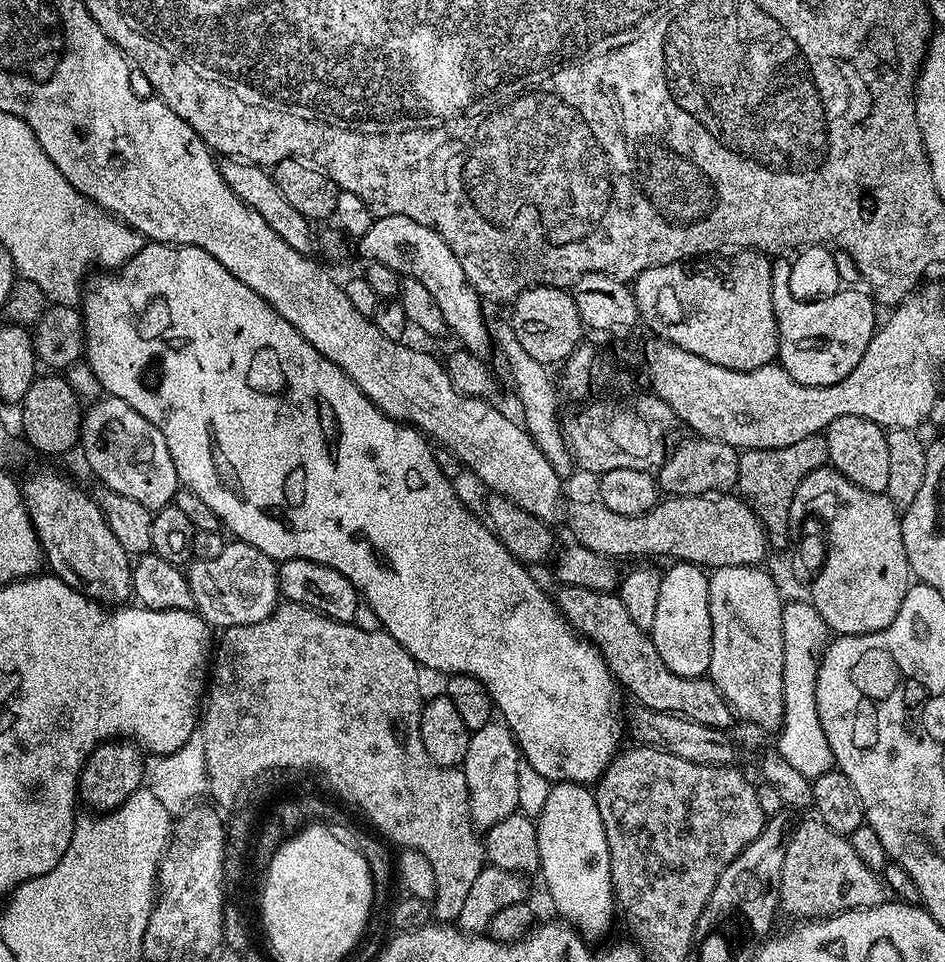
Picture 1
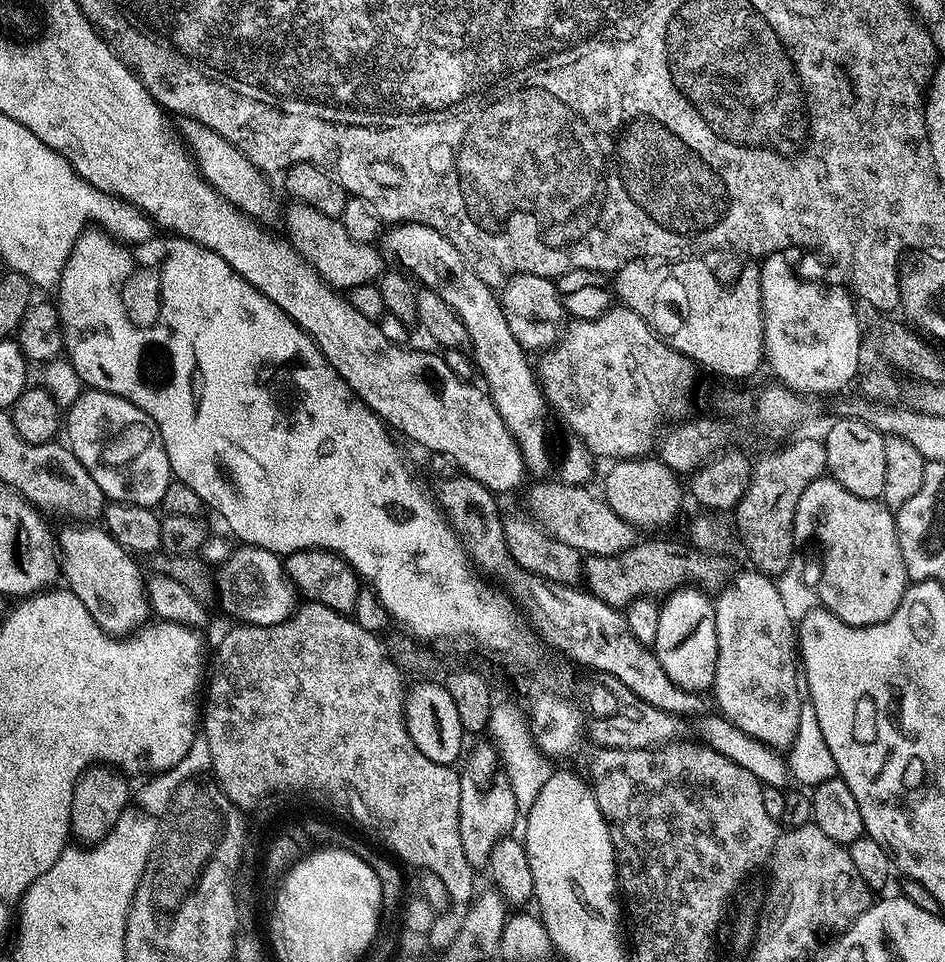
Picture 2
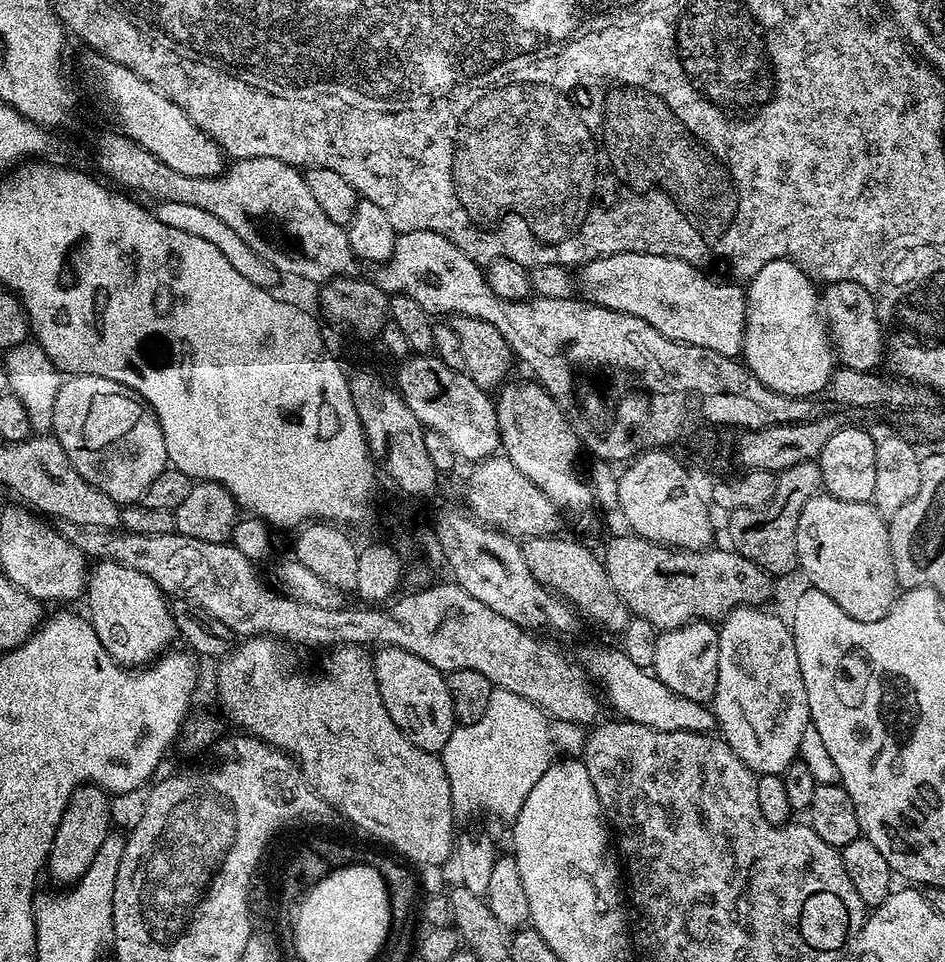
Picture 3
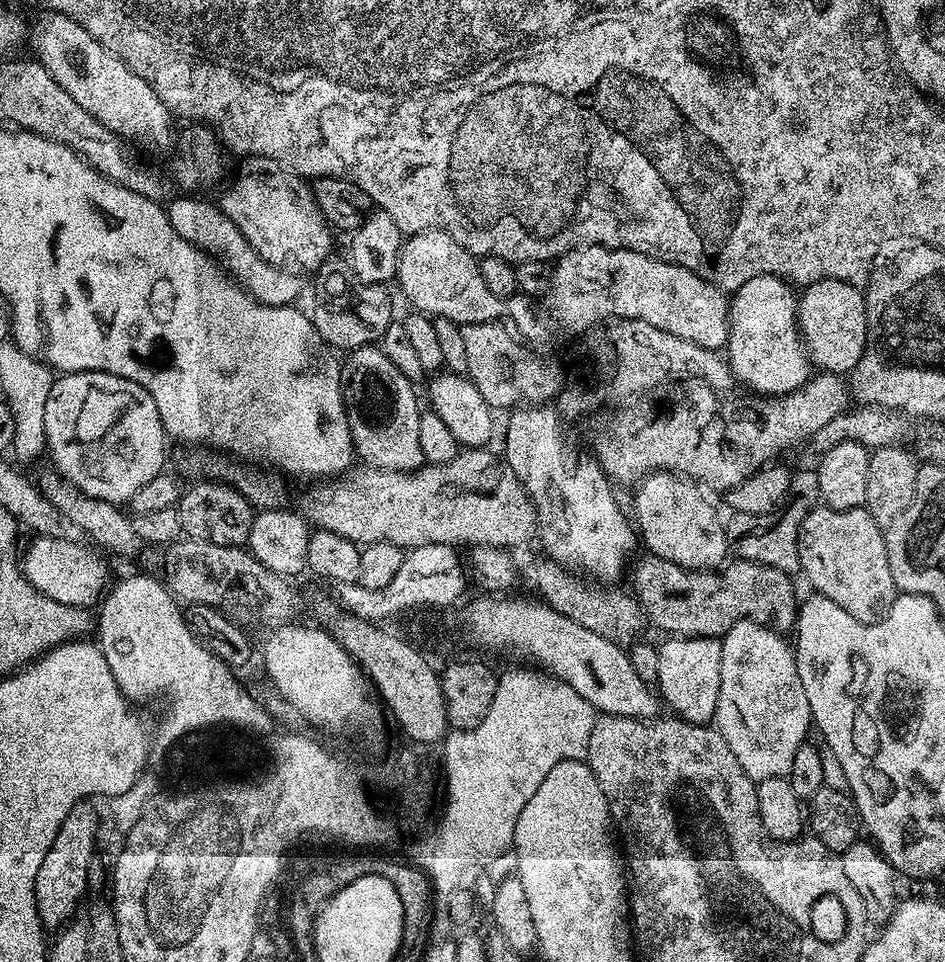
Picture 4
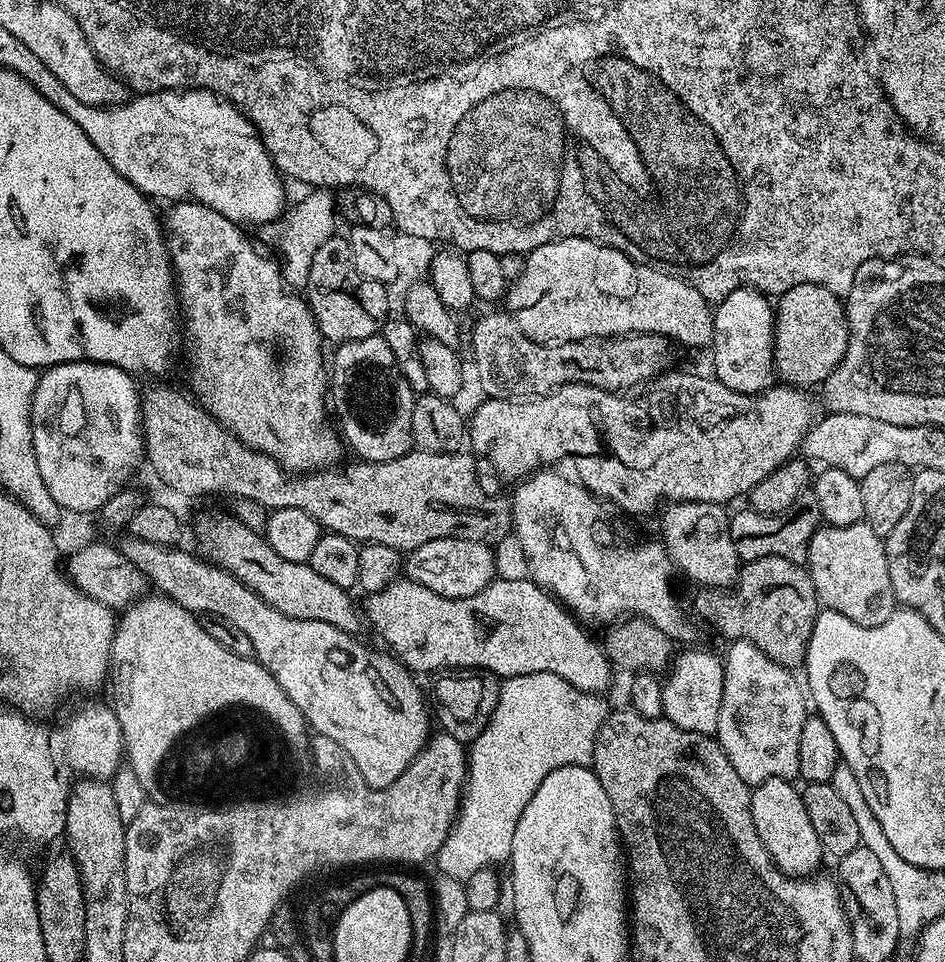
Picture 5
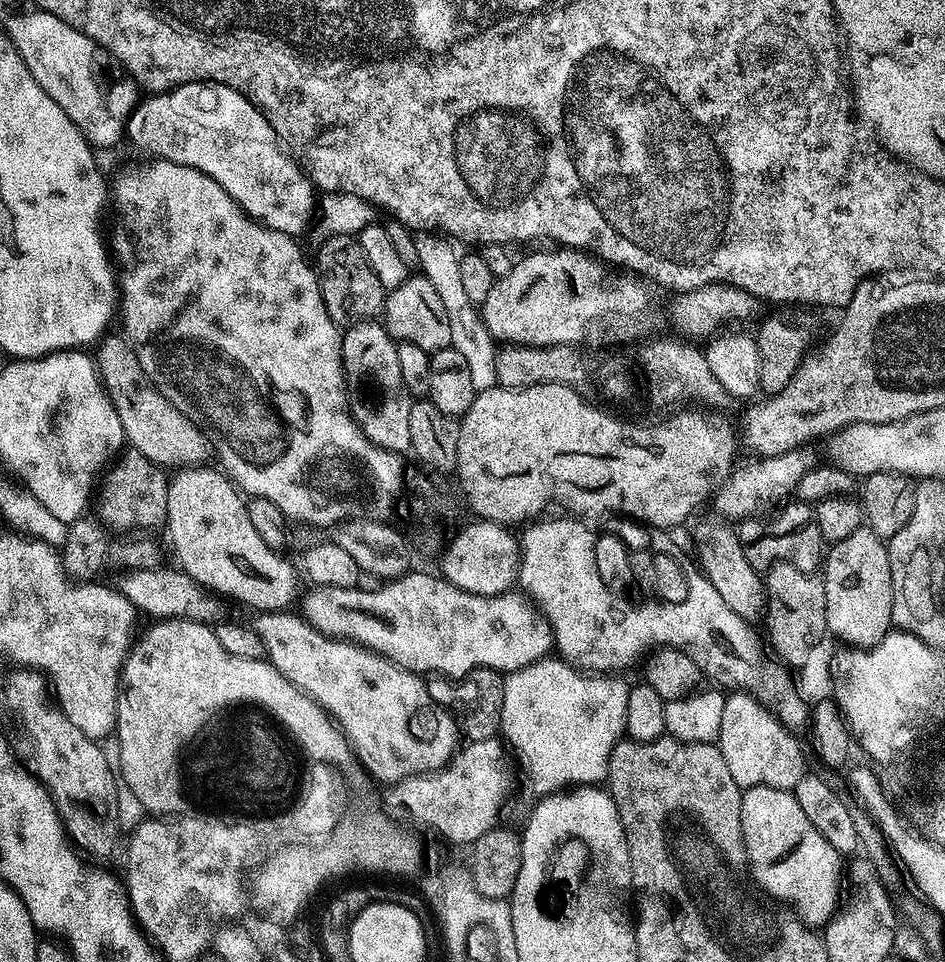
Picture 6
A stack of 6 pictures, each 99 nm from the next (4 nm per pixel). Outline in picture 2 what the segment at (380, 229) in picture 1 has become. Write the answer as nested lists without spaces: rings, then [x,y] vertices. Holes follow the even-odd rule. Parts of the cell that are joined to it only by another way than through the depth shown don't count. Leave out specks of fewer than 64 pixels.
[[[400,222],[389,228],[392,229],[389,232],[387,229],[386,240],[388,236],[388,248],[396,255],[397,262],[401,264],[397,265],[411,273],[417,281],[420,279],[419,283],[423,287],[434,290],[434,294],[438,294],[438,298],[442,298],[446,302],[446,306],[453,308],[458,316],[462,318],[468,330],[475,367],[478,372],[484,375],[483,387],[494,402],[498,414],[502,414],[502,422],[506,422],[506,430],[510,430],[510,434],[522,454],[525,469],[529,473],[546,471],[552,464],[552,456],[548,453],[550,405],[544,398],[544,390],[540,386],[533,365],[532,368],[528,365],[529,353],[518,342],[518,338],[514,338],[514,334],[510,334],[510,326],[506,322],[506,314],[502,314],[502,306],[497,293],[489,284],[482,282],[482,278],[473,270],[471,264],[465,260],[464,255],[446,237],[438,234],[438,230],[411,222]]]

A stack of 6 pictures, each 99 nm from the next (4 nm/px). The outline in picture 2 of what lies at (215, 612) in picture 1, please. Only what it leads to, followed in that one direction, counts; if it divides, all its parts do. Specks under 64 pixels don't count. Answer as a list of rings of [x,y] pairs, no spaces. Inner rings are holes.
[[[245,544],[232,551],[229,560],[219,565],[218,572],[218,592],[220,588],[225,604],[237,616],[237,621],[274,626],[289,620],[297,611],[297,587],[288,576],[283,559],[275,552]]]

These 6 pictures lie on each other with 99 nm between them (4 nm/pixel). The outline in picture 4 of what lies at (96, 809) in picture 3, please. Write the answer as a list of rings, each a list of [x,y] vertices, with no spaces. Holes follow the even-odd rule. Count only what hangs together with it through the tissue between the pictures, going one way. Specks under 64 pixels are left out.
[[[88,802],[75,804],[70,814],[66,814],[62,830],[58,830],[54,843],[50,850],[46,850],[46,858],[42,858],[42,866],[38,869],[34,894],[40,922],[45,929],[63,929],[75,917],[72,915],[75,914],[84,891],[89,891],[88,871],[94,866],[92,855],[96,852],[96,831],[100,828],[100,820],[90,805]]]

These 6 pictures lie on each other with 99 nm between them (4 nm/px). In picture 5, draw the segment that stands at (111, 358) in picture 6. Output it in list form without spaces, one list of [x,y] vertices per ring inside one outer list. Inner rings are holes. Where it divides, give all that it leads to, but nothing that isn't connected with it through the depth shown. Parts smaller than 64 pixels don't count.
[[[152,382],[148,389],[143,389],[140,397],[140,426],[144,430],[144,454],[147,463],[152,463],[152,468],[156,471],[156,476],[169,488],[172,492],[177,492],[180,496],[237,496],[237,501],[243,502],[249,500],[255,504],[260,504],[266,510],[273,510],[282,507],[300,507],[310,514],[311,518],[317,520],[321,529],[329,532],[336,532],[339,536],[345,536],[357,542],[364,544],[381,544],[382,546],[390,546],[396,548],[401,554],[413,552],[418,546],[426,546],[426,542],[434,542],[434,538],[462,538],[470,542],[482,542],[489,546],[496,546],[496,543],[503,538],[504,535],[513,531],[512,526],[512,510],[507,499],[495,500],[494,497],[488,496],[486,489],[480,485],[480,480],[476,477],[477,461],[473,459],[467,451],[461,450],[454,453],[430,453],[419,450],[407,452],[405,456],[399,456],[396,460],[390,462],[378,462],[377,464],[369,464],[367,462],[355,462],[356,464],[345,463],[343,466],[333,466],[327,470],[319,472],[305,472],[297,474],[288,471],[287,468],[281,466],[273,456],[267,456],[261,452],[255,452],[253,448],[247,448],[233,432],[223,428],[220,423],[213,418],[210,413],[204,409],[195,399],[183,396],[180,392],[175,392],[172,388],[167,388],[164,382]]]

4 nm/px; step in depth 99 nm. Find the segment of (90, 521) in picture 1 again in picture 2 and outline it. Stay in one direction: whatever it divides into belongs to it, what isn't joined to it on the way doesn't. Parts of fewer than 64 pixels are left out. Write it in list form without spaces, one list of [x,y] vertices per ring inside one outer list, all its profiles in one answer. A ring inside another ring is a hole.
[[[68,526],[64,533],[59,533],[58,551],[62,557],[63,579],[68,579],[67,591],[76,595],[82,606],[90,610],[94,622],[98,622],[102,631],[107,632],[109,636],[128,638],[149,623],[150,609],[145,573],[140,573],[140,568],[136,565],[137,557],[122,547],[103,527]]]

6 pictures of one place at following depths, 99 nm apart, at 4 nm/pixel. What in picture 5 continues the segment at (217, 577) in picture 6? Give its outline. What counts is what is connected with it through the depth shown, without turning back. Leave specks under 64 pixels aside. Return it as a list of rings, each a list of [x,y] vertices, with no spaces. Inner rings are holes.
[[[212,512],[197,522],[196,540],[200,543],[198,552],[203,559],[234,574],[234,578],[254,590],[258,598],[290,618],[330,622],[330,626],[338,626],[338,630],[343,632],[359,633],[362,612],[357,601],[355,604],[348,597],[351,596],[349,589],[334,586],[334,582],[322,578],[322,574],[315,572],[307,563],[285,560],[274,552],[257,529],[249,528],[243,520],[232,516],[219,516]]]

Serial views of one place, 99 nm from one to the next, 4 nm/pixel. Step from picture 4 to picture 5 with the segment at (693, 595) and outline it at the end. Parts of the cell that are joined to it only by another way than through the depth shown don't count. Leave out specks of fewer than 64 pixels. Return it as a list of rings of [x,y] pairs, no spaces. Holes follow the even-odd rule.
[[[777,556],[758,558],[741,567],[731,588],[701,587],[697,592],[700,593],[693,598],[691,608],[694,616],[696,611],[695,619],[705,620],[710,627],[717,628],[725,636],[725,641],[748,640],[758,646],[766,658],[789,670],[803,665],[816,616],[822,611],[812,575],[805,565]]]

